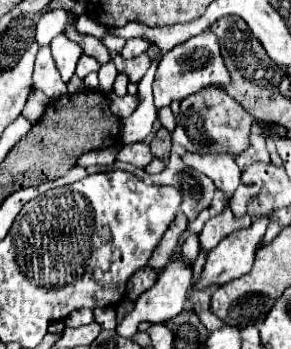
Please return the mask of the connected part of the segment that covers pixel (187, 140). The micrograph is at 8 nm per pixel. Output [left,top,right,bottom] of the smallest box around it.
[173,85,253,155]

